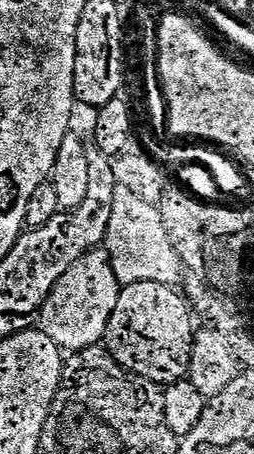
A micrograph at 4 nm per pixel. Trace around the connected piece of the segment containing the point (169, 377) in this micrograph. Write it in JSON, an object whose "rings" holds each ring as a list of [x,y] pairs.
{"rings":[[[157,281],[137,282],[133,285],[122,285],[119,289],[117,306],[109,318],[105,347],[111,356],[122,368],[127,368],[146,380],[166,386],[176,384],[179,380],[188,379],[191,371],[191,350],[195,347],[197,328],[191,325],[193,309],[186,296],[180,294],[169,284]]]}

